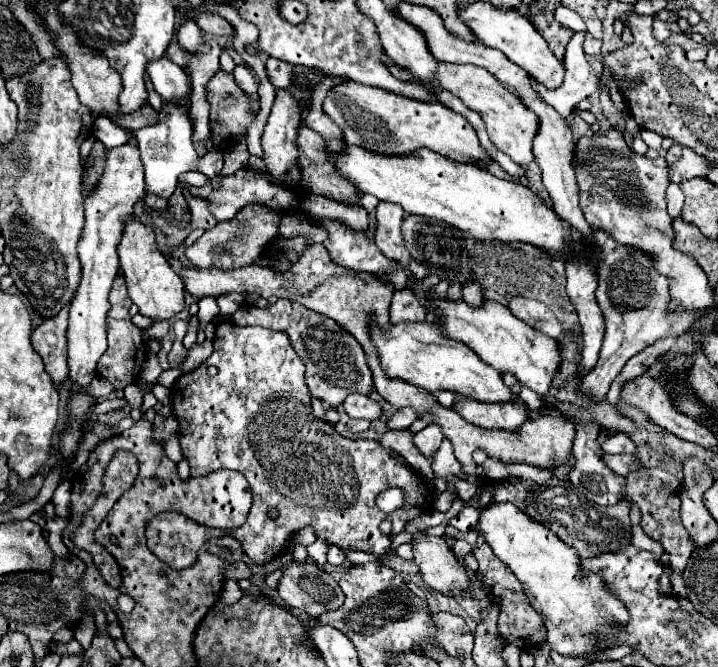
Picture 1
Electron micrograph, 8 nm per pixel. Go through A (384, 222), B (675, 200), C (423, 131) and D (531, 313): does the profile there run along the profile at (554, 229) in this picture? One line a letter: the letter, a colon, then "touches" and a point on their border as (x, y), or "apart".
A: touches (395, 203)
B: apart
C: touches (411, 152)
D: apart

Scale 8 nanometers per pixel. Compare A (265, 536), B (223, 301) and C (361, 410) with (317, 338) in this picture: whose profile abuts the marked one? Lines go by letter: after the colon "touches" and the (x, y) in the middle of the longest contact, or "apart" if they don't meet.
A: touches (289, 341)
B: touches (238, 309)
C: touches (354, 393)

